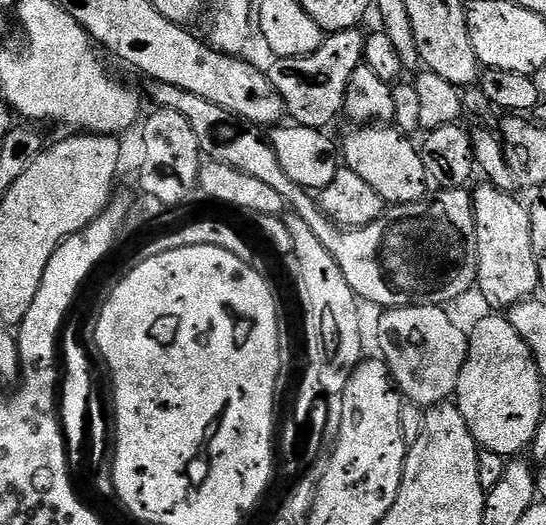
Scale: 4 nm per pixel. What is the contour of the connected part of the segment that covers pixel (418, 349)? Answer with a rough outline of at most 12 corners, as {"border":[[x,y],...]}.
{"border":[[441,306],[382,311],[380,359],[428,410],[456,393],[469,336]]}

